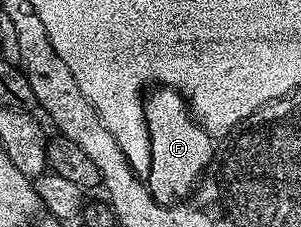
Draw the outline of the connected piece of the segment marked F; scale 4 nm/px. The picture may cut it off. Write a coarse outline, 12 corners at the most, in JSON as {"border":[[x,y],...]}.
{"border":[[171,88],[145,100],[149,193],[168,205],[208,169],[212,141]]}

